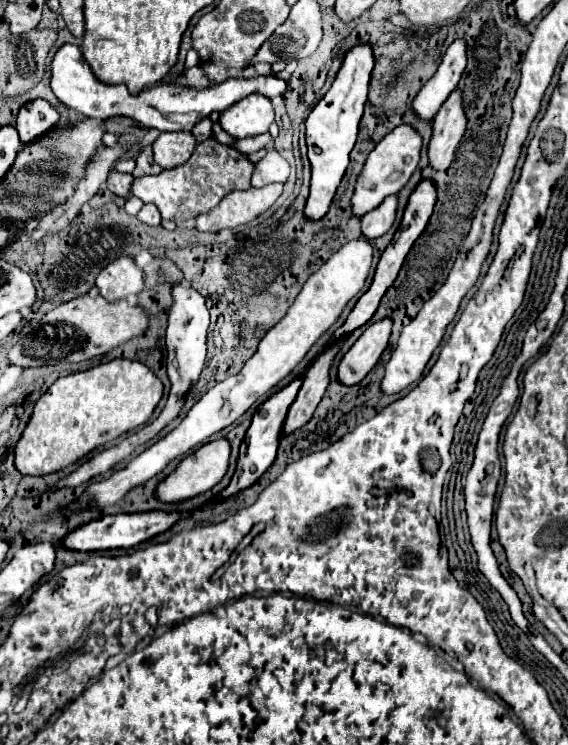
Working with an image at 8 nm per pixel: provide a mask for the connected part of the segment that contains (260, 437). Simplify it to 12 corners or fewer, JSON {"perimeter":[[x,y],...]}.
{"perimeter":[[304,371],[258,405],[222,499],[272,463]]}

